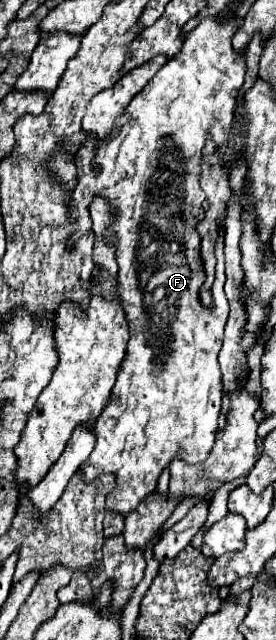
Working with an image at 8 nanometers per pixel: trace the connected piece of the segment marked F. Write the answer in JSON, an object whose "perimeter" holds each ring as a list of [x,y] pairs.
{"perimeter":[[[203,19],[185,39],[183,43],[183,49],[179,51],[179,55],[175,55],[175,59],[167,61],[163,69],[157,71],[155,79],[151,79],[151,83],[127,105],[125,109],[125,115],[127,115],[127,121],[125,125],[119,129],[117,137],[113,137],[111,141],[103,143],[103,147],[99,149],[99,159],[97,163],[101,165],[101,173],[99,175],[85,175],[77,181],[77,189],[75,189],[75,201],[79,199],[79,193],[93,193],[93,195],[103,195],[107,199],[111,199],[111,203],[115,205],[117,209],[117,221],[115,221],[115,227],[111,227],[111,233],[115,231],[117,235],[117,243],[119,243],[119,251],[117,251],[117,263],[119,263],[119,289],[113,287],[113,281],[109,277],[103,275],[101,279],[101,285],[99,285],[99,293],[101,295],[107,295],[107,299],[113,299],[115,293],[123,299],[123,309],[127,311],[127,321],[131,321],[131,339],[127,343],[127,355],[121,363],[121,371],[117,375],[117,381],[115,381],[115,387],[113,387],[113,393],[111,395],[119,395],[119,399],[109,399],[103,413],[99,415],[97,419],[97,425],[95,425],[95,433],[97,433],[97,445],[95,445],[95,451],[91,453],[91,459],[87,463],[83,463],[81,467],[81,477],[85,483],[91,483],[93,479],[97,479],[99,475],[103,473],[113,473],[115,475],[115,481],[117,481],[117,487],[109,493],[107,497],[107,509],[113,511],[113,513],[119,513],[123,517],[127,517],[129,513],[133,513],[137,509],[137,505],[147,497],[151,495],[155,489],[157,489],[157,479],[161,475],[161,471],[165,467],[171,465],[171,461],[175,459],[183,459],[191,465],[201,465],[205,463],[207,455],[211,453],[211,447],[215,443],[215,431],[217,431],[217,417],[219,417],[219,409],[221,409],[221,371],[219,371],[219,361],[217,361],[217,355],[221,351],[221,341],[223,341],[223,329],[225,329],[225,321],[229,317],[229,303],[227,303],[227,297],[225,297],[225,291],[223,291],[223,285],[225,285],[225,257],[223,257],[223,237],[225,233],[221,231],[219,233],[219,239],[215,243],[215,257],[219,259],[217,261],[217,273],[215,273],[215,283],[213,283],[213,307],[207,307],[201,303],[199,299],[199,293],[201,293],[201,287],[205,283],[205,265],[203,265],[203,259],[201,259],[201,235],[197,231],[197,223],[203,219],[205,215],[205,209],[203,209],[203,201],[205,201],[205,195],[203,195],[203,189],[199,185],[199,177],[201,177],[201,165],[203,165],[203,147],[205,147],[205,141],[213,139],[213,143],[219,145],[219,155],[223,157],[225,151],[227,151],[227,139],[229,139],[229,133],[231,133],[231,127],[233,127],[233,113],[235,113],[235,97],[239,95],[239,89],[243,85],[243,77],[245,77],[245,59],[239,59],[239,55],[235,55],[233,47],[231,47],[231,35],[233,31],[239,27],[239,23],[219,23],[217,19]]]}

